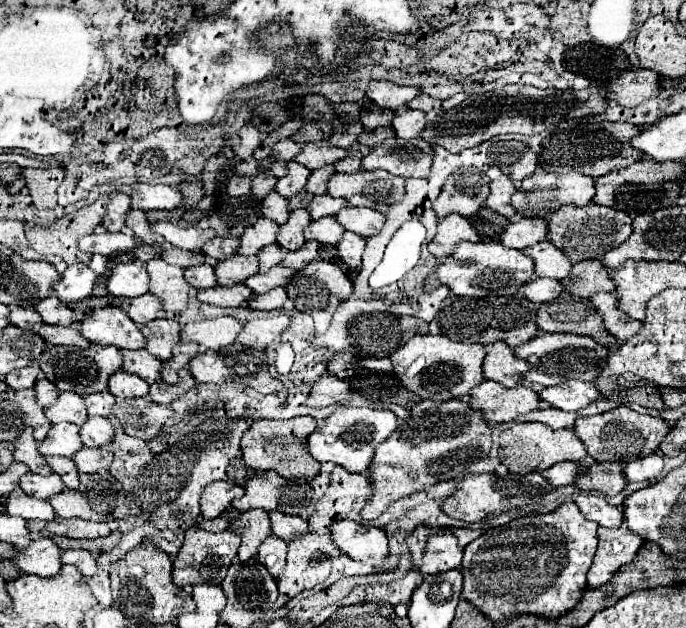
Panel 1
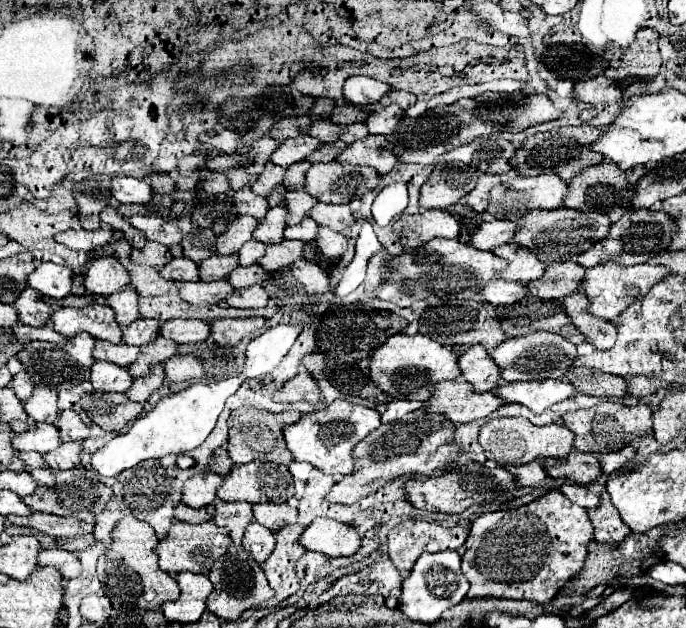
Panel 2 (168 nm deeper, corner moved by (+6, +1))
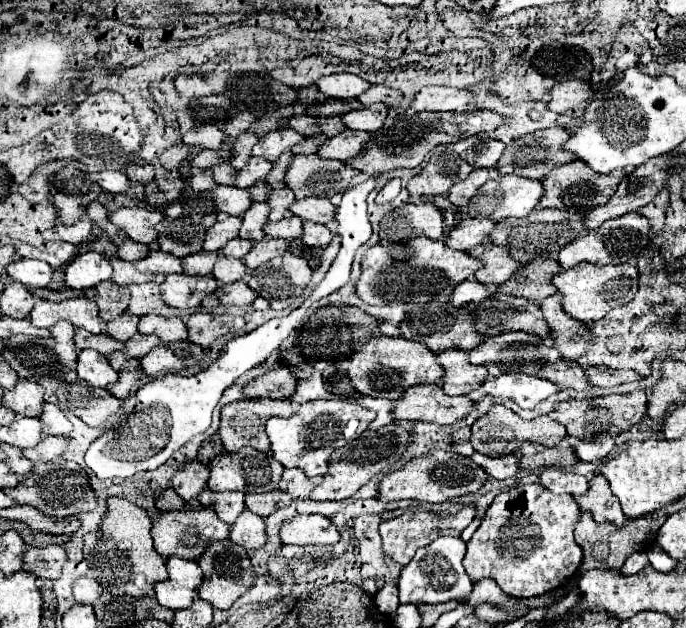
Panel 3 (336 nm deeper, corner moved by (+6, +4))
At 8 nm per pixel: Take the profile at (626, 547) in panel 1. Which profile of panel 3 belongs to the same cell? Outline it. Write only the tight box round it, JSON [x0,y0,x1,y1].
[576,475,626,527]

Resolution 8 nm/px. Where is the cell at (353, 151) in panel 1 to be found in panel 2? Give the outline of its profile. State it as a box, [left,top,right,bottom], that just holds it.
[306,142,346,164]

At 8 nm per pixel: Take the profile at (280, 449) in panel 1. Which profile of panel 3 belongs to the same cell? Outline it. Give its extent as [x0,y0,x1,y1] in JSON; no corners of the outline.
[220,399,292,453]

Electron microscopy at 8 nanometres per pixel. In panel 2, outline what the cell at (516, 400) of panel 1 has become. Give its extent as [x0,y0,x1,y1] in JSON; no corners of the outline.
[424,382,504,424]

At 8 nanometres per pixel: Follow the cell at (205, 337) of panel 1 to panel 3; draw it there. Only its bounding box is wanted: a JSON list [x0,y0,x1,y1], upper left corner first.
[138,315,188,343]

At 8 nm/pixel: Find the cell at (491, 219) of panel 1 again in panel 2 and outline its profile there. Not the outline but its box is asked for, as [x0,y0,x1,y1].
[448,202,480,240]

